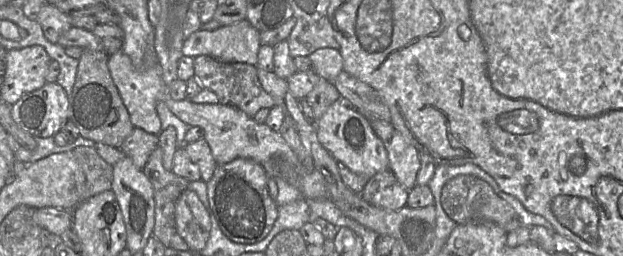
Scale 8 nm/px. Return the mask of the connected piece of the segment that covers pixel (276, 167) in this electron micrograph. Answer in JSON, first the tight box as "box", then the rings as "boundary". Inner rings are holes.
{"box":[166,98,328,200],"boundary":[[[171,98],[166,105],[187,125],[203,129],[204,139],[218,165],[229,163],[237,158],[252,159],[263,166],[268,178],[284,180],[297,188],[305,200],[328,199],[326,181],[320,171],[317,169],[307,171],[281,134],[273,131],[265,123],[258,124],[242,110],[221,103],[195,103],[188,98],[181,101]]]}

